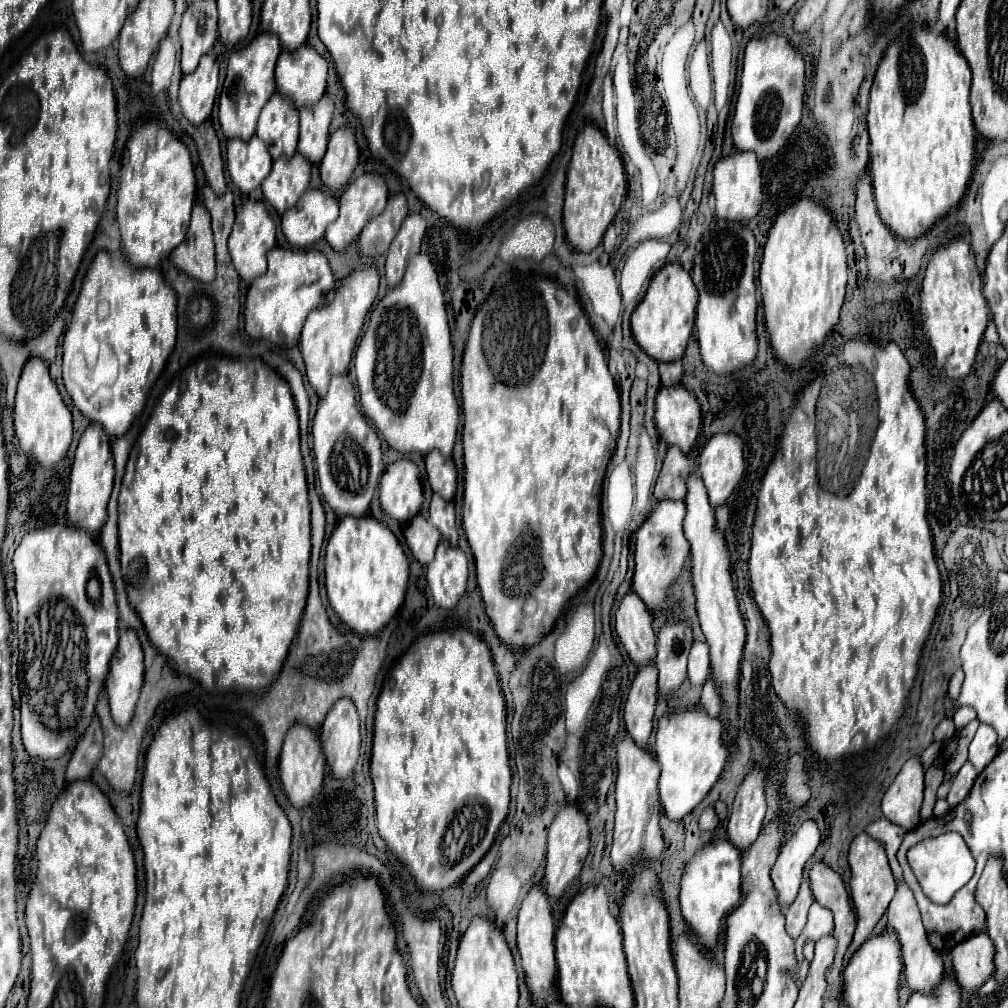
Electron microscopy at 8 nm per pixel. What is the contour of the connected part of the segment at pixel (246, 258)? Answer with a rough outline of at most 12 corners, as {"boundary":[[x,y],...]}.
{"boundary":[[260,201],[236,213],[228,239],[244,281],[268,269],[276,245],[274,221]]}

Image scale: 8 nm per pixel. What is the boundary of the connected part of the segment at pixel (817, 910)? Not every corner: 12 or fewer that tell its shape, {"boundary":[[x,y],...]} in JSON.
{"boundary":[[818,901],[810,907],[808,923],[794,942],[799,966],[804,960],[802,947],[806,939],[816,943],[830,935],[832,911]]}

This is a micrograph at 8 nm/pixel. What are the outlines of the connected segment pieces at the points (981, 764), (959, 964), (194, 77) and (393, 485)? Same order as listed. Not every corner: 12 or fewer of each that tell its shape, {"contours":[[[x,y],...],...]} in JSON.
{"contours":[[[980,723],[968,759],[978,773],[998,753],[996,731]],[[988,933],[952,949],[958,983],[972,991],[994,973]],[[212,53],[182,77],[182,115],[194,125],[212,113],[218,61]],[[400,459],[380,479],[380,507],[398,523],[422,509],[418,467]]]}

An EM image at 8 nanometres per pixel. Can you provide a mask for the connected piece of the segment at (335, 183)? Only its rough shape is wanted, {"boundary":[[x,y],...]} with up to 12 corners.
{"boundary":[[354,131],[330,135],[320,163],[322,183],[346,185],[358,165]]}

